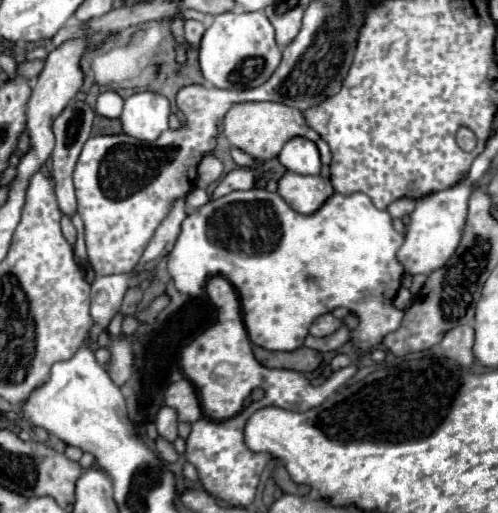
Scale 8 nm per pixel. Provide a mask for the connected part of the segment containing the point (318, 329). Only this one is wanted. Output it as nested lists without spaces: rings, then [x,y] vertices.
[[[326,314],[326,316],[320,316],[318,320],[314,320],[314,324],[310,326],[310,334],[316,336],[316,338],[324,338],[324,336],[330,336],[334,334],[338,328],[340,328],[340,320],[334,318],[332,314]]]

